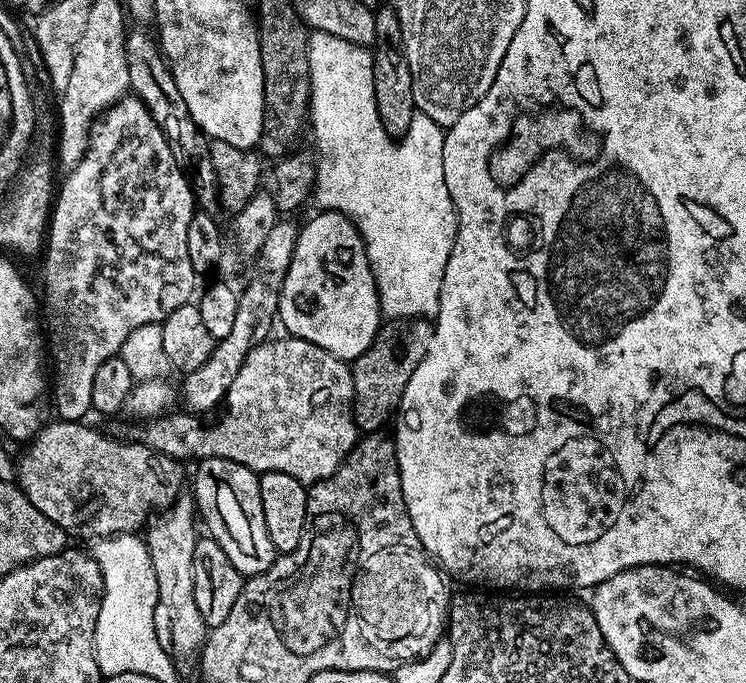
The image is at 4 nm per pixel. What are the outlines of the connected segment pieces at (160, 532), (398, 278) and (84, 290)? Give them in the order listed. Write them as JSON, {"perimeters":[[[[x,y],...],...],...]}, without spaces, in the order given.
{"perimeters":[[[[187,495],[177,496],[167,510],[161,511],[147,525],[146,543],[150,562],[154,566],[154,578],[158,582],[158,602],[154,610],[156,635],[161,638],[171,636],[173,653],[196,654],[203,648],[208,627],[194,600],[194,546],[198,539],[198,512],[194,507],[193,497]]],[[[313,31],[308,37],[308,58],[309,82],[311,84],[310,120],[312,118],[312,132],[316,135],[316,148],[320,151],[321,156],[320,164],[318,160],[318,173],[314,185],[314,201],[316,200],[317,204],[315,207],[325,212],[340,212],[344,216],[349,216],[355,223],[360,237],[364,239],[366,258],[370,262],[370,270],[374,274],[374,282],[380,295],[381,313],[388,320],[401,320],[411,316],[435,317],[442,294],[442,274],[446,274],[446,262],[450,262],[450,250],[454,250],[456,231],[460,225],[456,207],[450,198],[450,190],[446,190],[446,178],[442,166],[445,129],[438,122],[434,122],[434,118],[417,111],[403,136],[396,139],[388,135],[380,121],[378,106],[374,98],[374,66],[372,65],[372,54],[368,48],[358,48],[342,38],[334,38],[325,32]]],[[[135,94],[123,96],[117,104],[113,104],[93,120],[92,128],[88,131],[88,148],[84,151],[83,158],[67,175],[64,185],[62,183],[59,185],[46,231],[48,253],[44,256],[42,316],[46,321],[46,344],[50,349],[50,400],[56,403],[55,415],[61,420],[80,422],[85,419],[84,415],[92,412],[90,390],[94,386],[94,373],[98,371],[98,366],[102,366],[106,358],[117,355],[122,342],[126,342],[126,338],[130,338],[130,334],[138,330],[138,326],[160,324],[170,314],[174,314],[178,306],[189,303],[193,299],[197,291],[198,274],[194,266],[190,266],[190,253],[186,251],[186,229],[190,227],[190,218],[194,211],[194,197],[192,185],[184,169],[176,163],[174,154],[170,154],[170,146],[166,142],[163,130],[158,126],[158,122],[154,122],[148,107]]]]}

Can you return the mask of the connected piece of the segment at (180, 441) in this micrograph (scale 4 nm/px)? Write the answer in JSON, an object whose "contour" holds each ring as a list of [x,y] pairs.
{"contour":[[[285,335],[284,340],[276,339],[269,338],[263,344],[254,346],[250,354],[246,354],[242,370],[238,370],[230,390],[224,395],[222,407],[215,413],[216,420],[208,420],[203,424],[200,421],[203,419],[196,414],[165,414],[139,425],[139,443],[177,462],[185,462],[191,456],[196,462],[217,456],[238,462],[257,474],[290,474],[290,478],[299,480],[305,486],[311,486],[334,474],[358,439],[356,419],[352,413],[352,369],[334,354],[322,350],[322,346],[314,346],[314,342],[289,335]]]}

